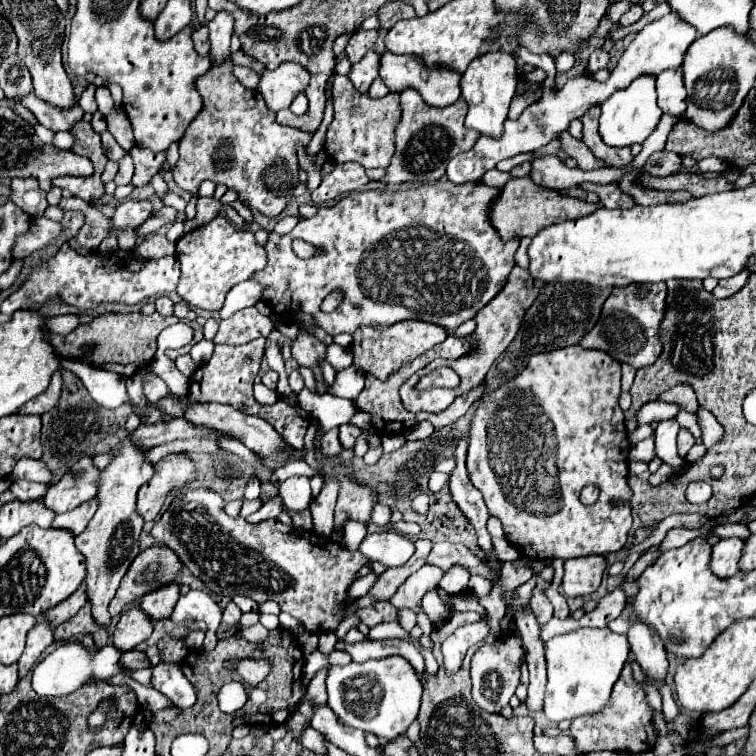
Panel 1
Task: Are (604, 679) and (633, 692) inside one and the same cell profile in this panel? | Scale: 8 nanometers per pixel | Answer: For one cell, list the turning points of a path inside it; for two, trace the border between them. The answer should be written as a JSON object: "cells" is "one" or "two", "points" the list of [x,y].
{"cells":"two","points":[[572,720],[581,715],[598,713],[605,707],[610,699],[613,687],[619,680],[625,663],[629,661]]}

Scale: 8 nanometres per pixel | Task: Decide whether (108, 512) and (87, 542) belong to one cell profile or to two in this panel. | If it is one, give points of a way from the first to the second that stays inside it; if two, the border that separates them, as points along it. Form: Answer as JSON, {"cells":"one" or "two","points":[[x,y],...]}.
{"cells":"one","points":[[94,541]]}

